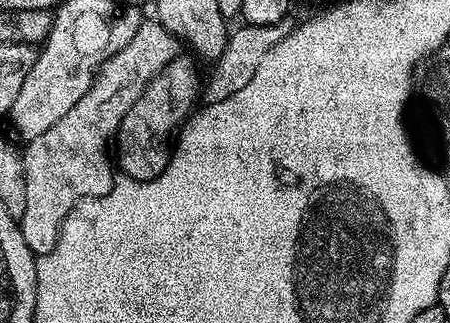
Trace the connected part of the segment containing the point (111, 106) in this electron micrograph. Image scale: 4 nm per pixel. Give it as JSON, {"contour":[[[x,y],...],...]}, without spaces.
{"contour":[[[158,21],[152,23],[143,23],[135,32],[130,32],[129,38],[125,46],[119,50],[113,57],[109,57],[104,61],[102,67],[99,68],[96,76],[91,81],[91,88],[85,93],[85,97],[81,97],[81,101],[77,101],[77,105],[73,105],[73,109],[69,109],[69,113],[65,113],[65,117],[61,117],[61,121],[57,121],[57,125],[49,125],[49,129],[45,129],[45,133],[41,133],[41,137],[30,140],[26,144],[25,150],[22,152],[23,172],[25,173],[25,213],[19,218],[18,225],[21,233],[25,237],[25,245],[29,245],[29,249],[36,257],[49,253],[53,249],[53,245],[57,245],[57,237],[61,233],[61,225],[65,221],[65,217],[79,203],[80,199],[85,199],[93,195],[104,195],[109,193],[113,182],[113,174],[111,175],[111,167],[113,171],[113,159],[107,156],[107,142],[109,144],[116,138],[116,132],[125,113],[129,111],[137,101],[137,97],[141,95],[147,87],[148,81],[153,78],[158,71],[165,69],[169,65],[169,61],[173,61],[176,55],[180,54],[181,43],[172,32],[166,31],[163,24]]]}

